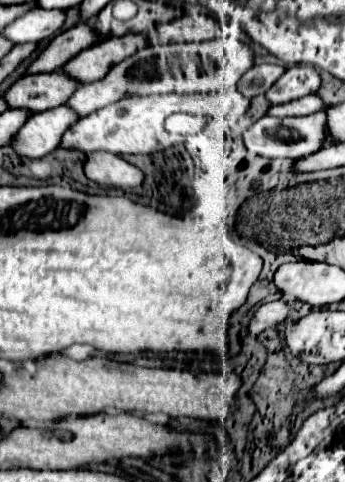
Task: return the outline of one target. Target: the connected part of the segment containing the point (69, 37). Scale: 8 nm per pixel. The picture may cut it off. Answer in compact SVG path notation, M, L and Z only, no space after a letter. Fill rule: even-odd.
M81 23L73 29L57 35L49 43L49 47L39 55L39 59L31 63L29 73L51 73L55 69L61 69L63 63L67 63L81 51L89 49L89 45L95 45L99 41L103 41L103 39L97 35L97 31L93 31L91 25Z

